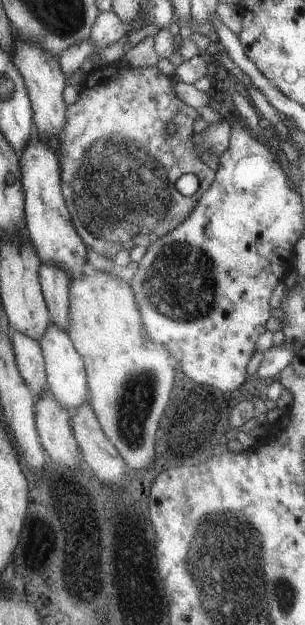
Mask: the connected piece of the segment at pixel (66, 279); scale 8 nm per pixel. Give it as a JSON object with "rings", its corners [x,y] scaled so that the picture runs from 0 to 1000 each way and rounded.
{"rings":[[[134,419],[128,445],[167,514],[193,525],[216,528],[230,517],[226,453],[236,448],[233,440],[213,430]]]}

